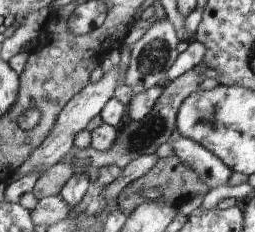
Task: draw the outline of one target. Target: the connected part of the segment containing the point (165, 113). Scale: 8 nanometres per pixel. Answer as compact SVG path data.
M202 62L175 80L167 81L163 84L163 91L152 109L141 120L127 119L119 128L115 144L108 151L97 150L92 145L86 149L76 149L74 151L74 165L84 165L100 169L112 164L124 169L129 163L132 163L132 161L143 155L155 154L158 151L158 147L162 147L164 143L168 143L172 134L177 129L177 115L183 105L183 101L187 97L190 97L192 93L199 90L200 83L206 79L204 73L206 73L206 69L208 68L210 67Z

